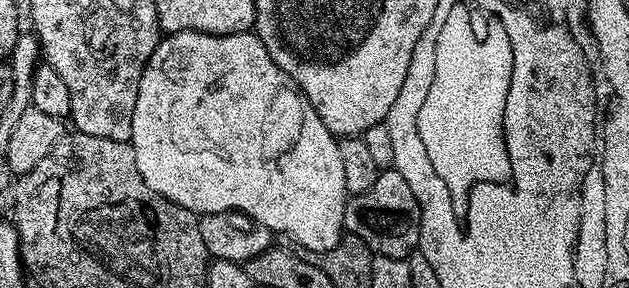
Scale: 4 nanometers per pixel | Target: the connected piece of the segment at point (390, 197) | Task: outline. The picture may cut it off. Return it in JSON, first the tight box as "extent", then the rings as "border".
{"extent":[345,167,421,260],"border":[[[394,167],[378,171],[375,186],[358,196],[349,196],[345,206],[345,232],[362,240],[374,254],[387,258],[408,260],[412,252],[419,248],[419,226],[421,225],[421,204],[411,194],[411,186],[407,186],[407,178],[399,174]]]}

